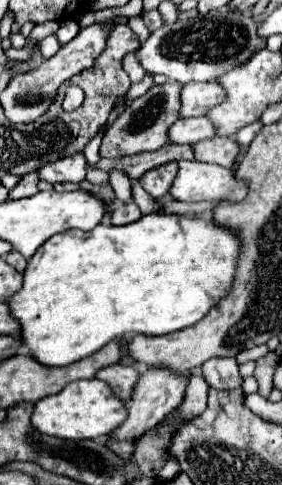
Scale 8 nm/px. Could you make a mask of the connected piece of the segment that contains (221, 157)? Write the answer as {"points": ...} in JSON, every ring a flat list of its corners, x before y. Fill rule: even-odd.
{"points":[[212,137,212,139,204,139,202,143,192,145,196,151,196,159,198,161,206,161,206,163,216,163,222,167,232,169,232,165,238,161,238,155,242,153,242,147,230,139,230,137]]}

